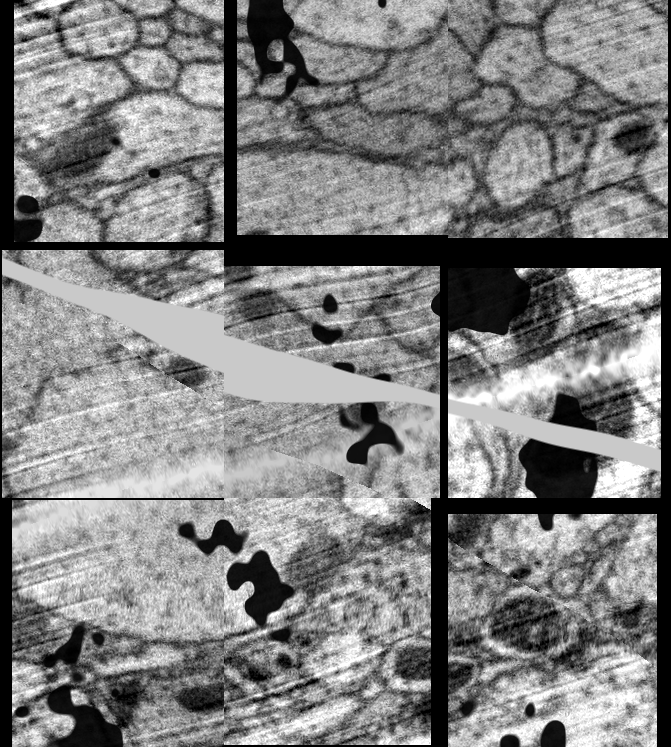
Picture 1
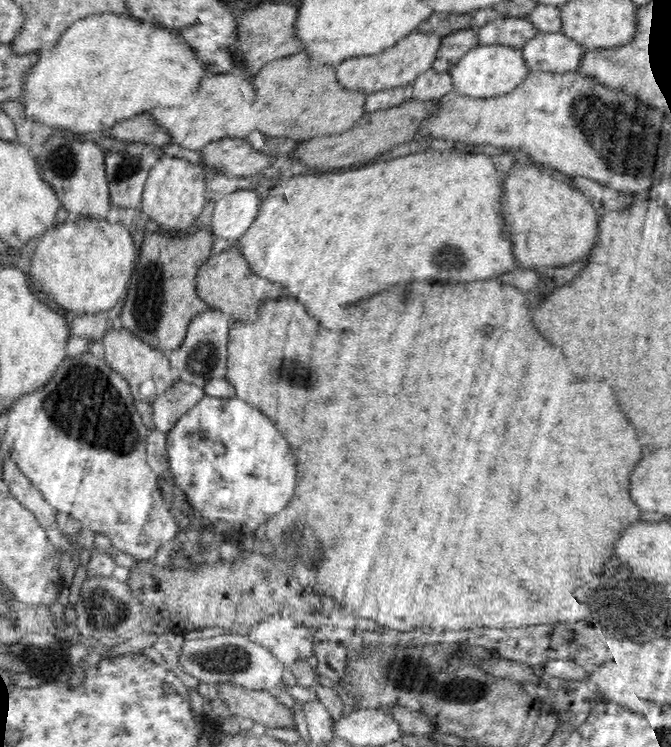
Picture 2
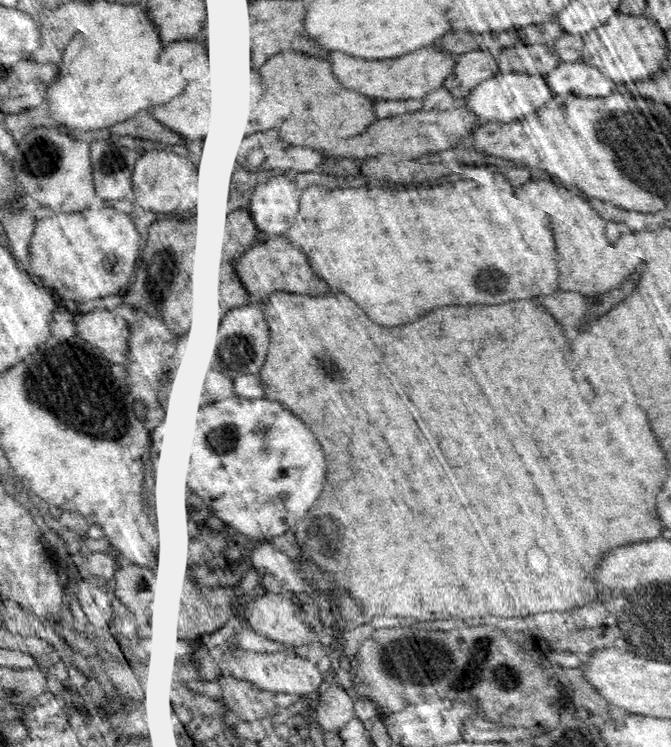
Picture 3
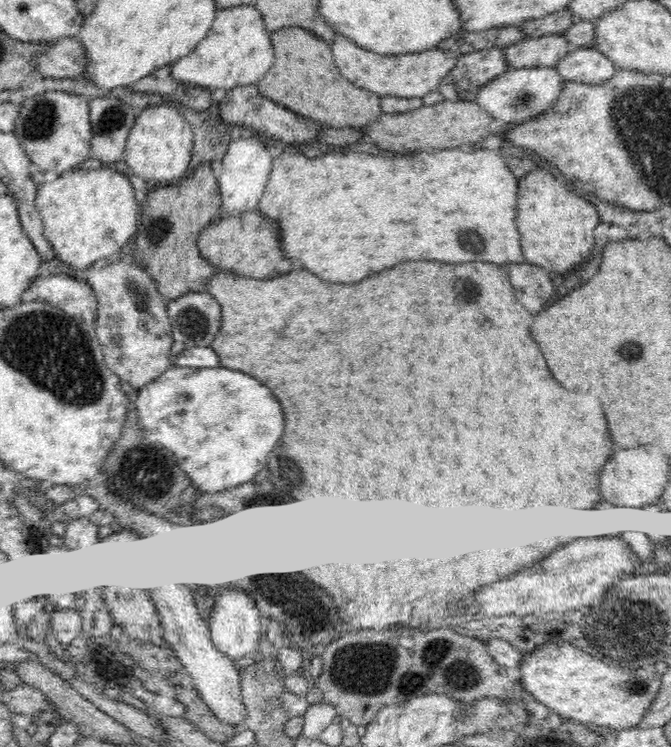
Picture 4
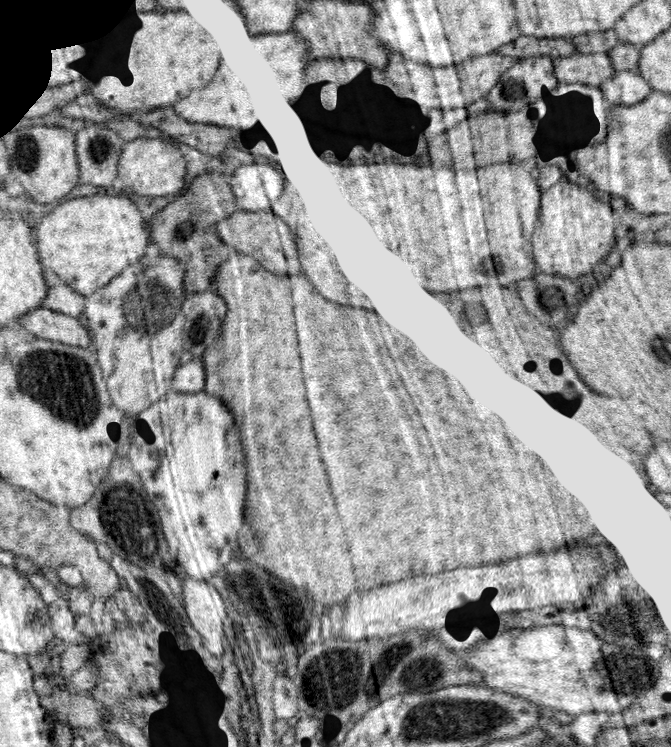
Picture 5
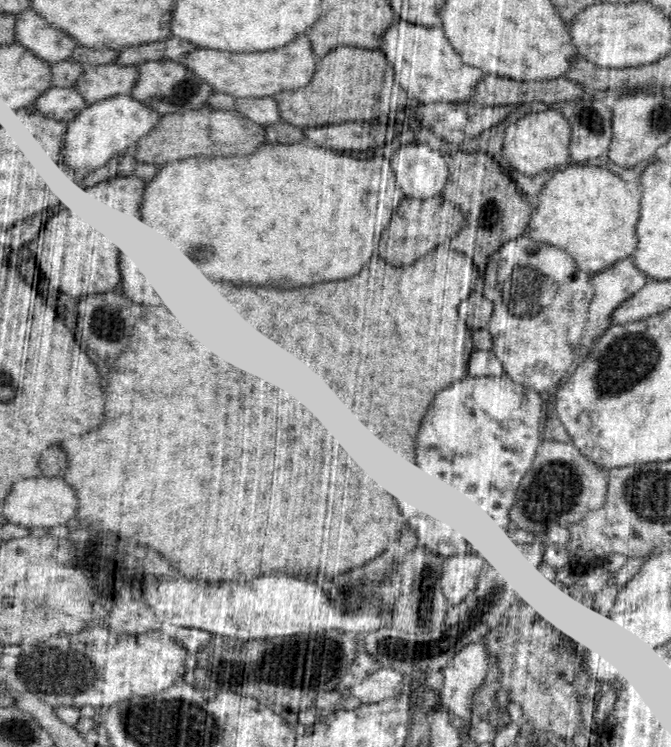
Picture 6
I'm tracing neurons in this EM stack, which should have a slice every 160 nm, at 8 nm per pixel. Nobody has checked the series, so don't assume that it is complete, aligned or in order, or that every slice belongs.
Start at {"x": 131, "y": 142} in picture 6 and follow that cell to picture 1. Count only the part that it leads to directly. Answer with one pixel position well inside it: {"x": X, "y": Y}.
{"x": 217, "y": 85}

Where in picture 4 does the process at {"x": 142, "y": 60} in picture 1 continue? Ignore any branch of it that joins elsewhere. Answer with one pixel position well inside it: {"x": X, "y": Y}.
{"x": 584, "y": 64}

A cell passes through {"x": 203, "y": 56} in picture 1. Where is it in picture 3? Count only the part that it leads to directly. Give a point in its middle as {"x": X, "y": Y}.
{"x": 533, "y": 59}

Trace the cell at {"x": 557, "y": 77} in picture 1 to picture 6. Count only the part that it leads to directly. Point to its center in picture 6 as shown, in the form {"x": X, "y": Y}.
{"x": 426, "y": 65}

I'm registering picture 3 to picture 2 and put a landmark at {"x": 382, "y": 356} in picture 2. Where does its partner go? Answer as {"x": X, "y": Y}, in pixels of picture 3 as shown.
{"x": 430, "y": 379}

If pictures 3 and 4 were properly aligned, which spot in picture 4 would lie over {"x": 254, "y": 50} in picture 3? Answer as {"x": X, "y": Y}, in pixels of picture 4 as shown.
{"x": 252, "y": 19}

